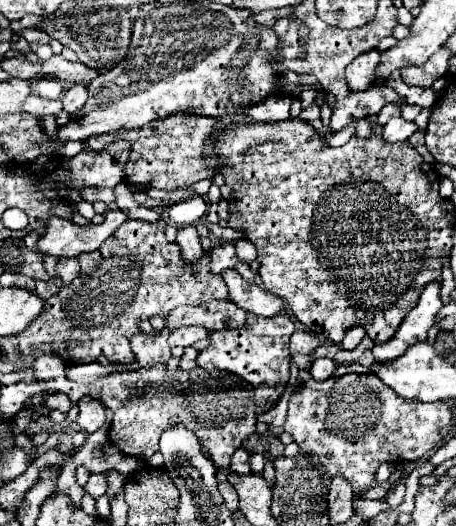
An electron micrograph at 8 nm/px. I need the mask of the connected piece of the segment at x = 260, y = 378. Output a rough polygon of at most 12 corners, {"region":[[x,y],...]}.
{"region":[[288,313],[212,331],[198,367],[240,375],[266,413],[288,381]]}

